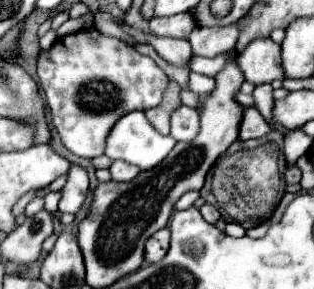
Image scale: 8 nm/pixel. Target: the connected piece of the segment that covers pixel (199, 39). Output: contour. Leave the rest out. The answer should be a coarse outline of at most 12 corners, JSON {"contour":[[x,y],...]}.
{"contour":[[237,25],[201,27],[189,35],[193,55],[235,49]]}

